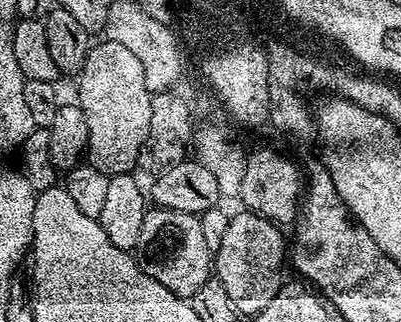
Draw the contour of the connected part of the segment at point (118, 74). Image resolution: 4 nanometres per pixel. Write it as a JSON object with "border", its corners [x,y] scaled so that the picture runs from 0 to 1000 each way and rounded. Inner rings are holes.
{"border":[[[272,127],[237,130],[227,143],[219,177],[202,220],[190,236],[195,298],[190,317],[204,335],[214,379],[214,463],[219,503],[262,543],[312,543],[344,519],[344,469],[354,457],[354,432],[369,401],[374,314],[379,292],[359,264],[357,211],[337,168],[317,146]]]}

